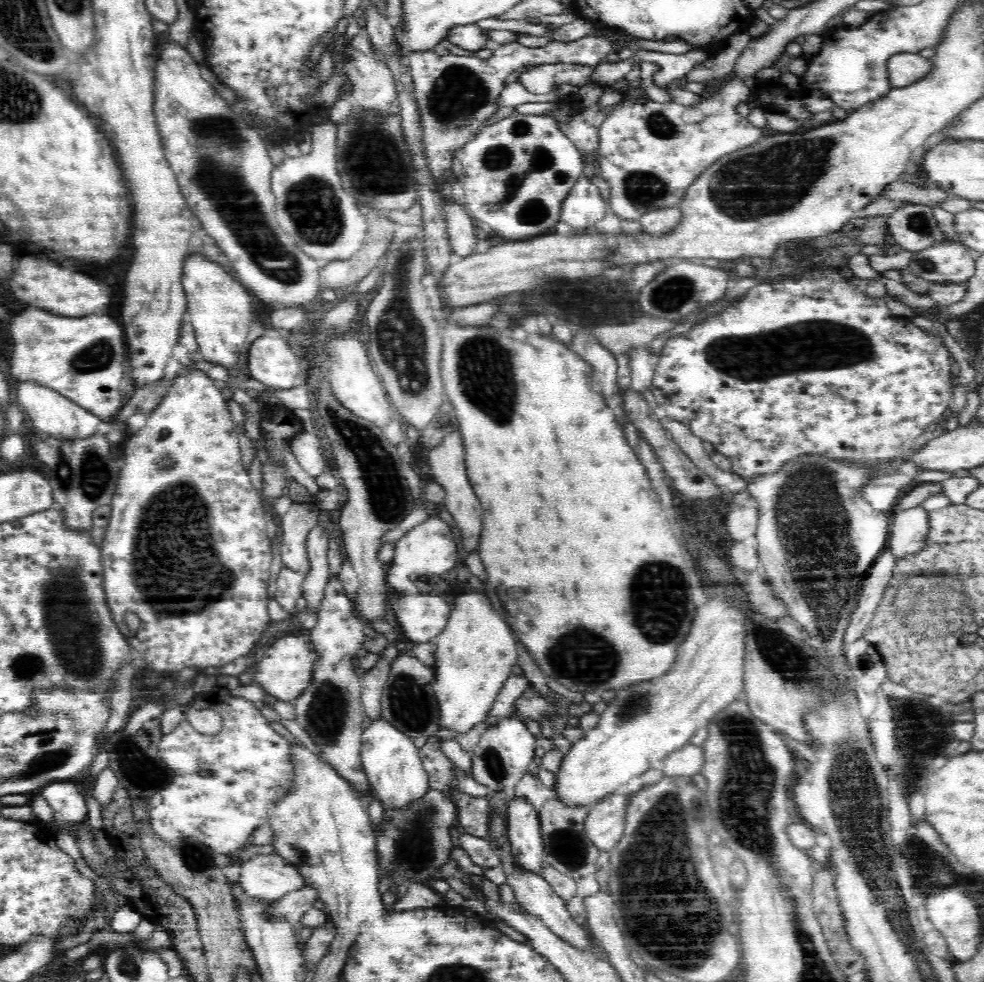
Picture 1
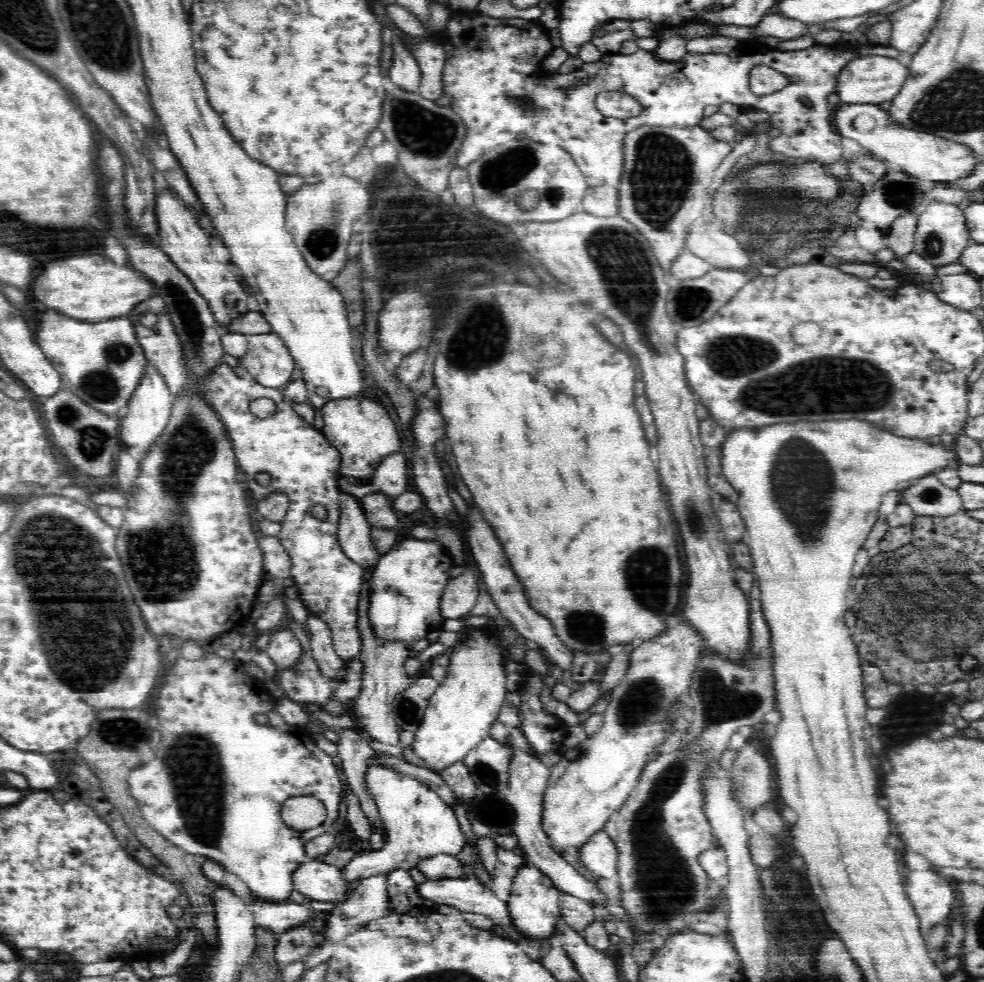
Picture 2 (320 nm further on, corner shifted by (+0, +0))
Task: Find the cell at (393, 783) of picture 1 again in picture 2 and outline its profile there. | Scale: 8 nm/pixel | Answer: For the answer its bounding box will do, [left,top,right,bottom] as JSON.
[341,764,467,884]

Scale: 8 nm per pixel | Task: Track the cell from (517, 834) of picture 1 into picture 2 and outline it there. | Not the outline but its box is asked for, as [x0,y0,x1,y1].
[508,863,563,939]

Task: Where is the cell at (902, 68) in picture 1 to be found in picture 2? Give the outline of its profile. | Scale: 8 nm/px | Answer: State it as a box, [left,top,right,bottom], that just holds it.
[836,55,909,106]

